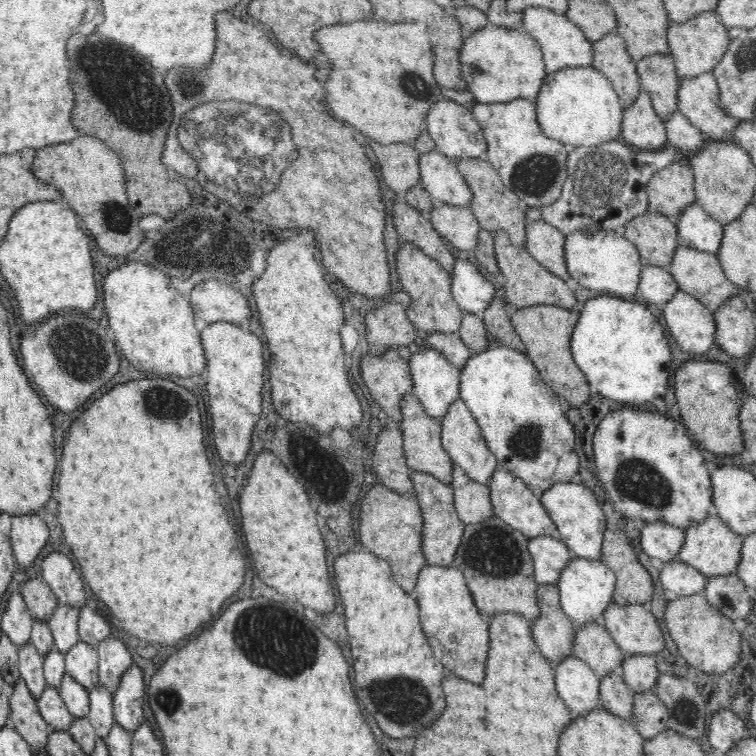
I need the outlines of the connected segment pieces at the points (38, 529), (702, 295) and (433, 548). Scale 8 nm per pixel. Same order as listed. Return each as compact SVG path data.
M38 516L12 517L11 545L14 546L15 558L18 558L20 570L30 570L40 554L40 550L48 542L48 528Z
M680 244L674 250L668 270L676 279L679 291L691 294L693 298L696 298L713 313L720 309L726 300L729 300L730 297L736 297L738 294L738 287L728 280L715 254L702 252Z
M410 470L410 479L415 489L415 498L420 512L424 517L421 547L427 564L453 566L456 550L463 538L465 523L460 520L456 507L453 506L452 487L426 472Z

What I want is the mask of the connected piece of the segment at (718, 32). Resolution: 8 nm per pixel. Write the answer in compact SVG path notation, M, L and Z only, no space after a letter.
M715 11L700 12L684 22L668 22L669 53L676 65L676 74L681 77L694 77L700 73L712 73L712 68L724 56L728 48L728 29L720 22Z

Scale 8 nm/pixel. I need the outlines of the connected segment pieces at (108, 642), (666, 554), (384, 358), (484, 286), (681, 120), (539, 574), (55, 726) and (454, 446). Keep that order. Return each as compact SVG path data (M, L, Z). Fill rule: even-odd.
M111 634L99 643L97 653L99 682L115 694L123 672L133 663L126 646L126 639L118 639Z
M646 521L641 530L641 548L658 564L677 560L684 540L684 529L662 521Z
M396 347L385 349L382 356L362 356L362 362L358 362L362 366L359 381L367 387L370 399L376 400L392 420L400 422L400 398L413 390L408 361L400 356Z
M454 258L450 279L451 294L460 309L481 316L489 308L495 288L475 263Z
M679 110L672 112L663 122L667 143L686 155L690 156L705 146L707 138Z
M536 536L528 540L532 570L537 585L557 585L560 572L572 557L568 546L555 536Z
M48 686L44 687L39 699L35 699L42 718L48 723L51 730L68 731L74 717L70 714L64 699L59 694L59 689Z
M462 399L453 401L448 406L448 412L440 419L441 443L455 466L460 467L470 478L480 484L487 485L492 480L492 474L499 467L496 457L488 450L488 445L481 436L480 425L473 418Z

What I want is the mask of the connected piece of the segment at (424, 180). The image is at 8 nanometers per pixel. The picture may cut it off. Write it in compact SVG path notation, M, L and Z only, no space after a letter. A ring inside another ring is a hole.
M436 149L419 154L418 168L420 182L434 200L469 208L472 202L472 189L464 182L464 177L449 156Z

